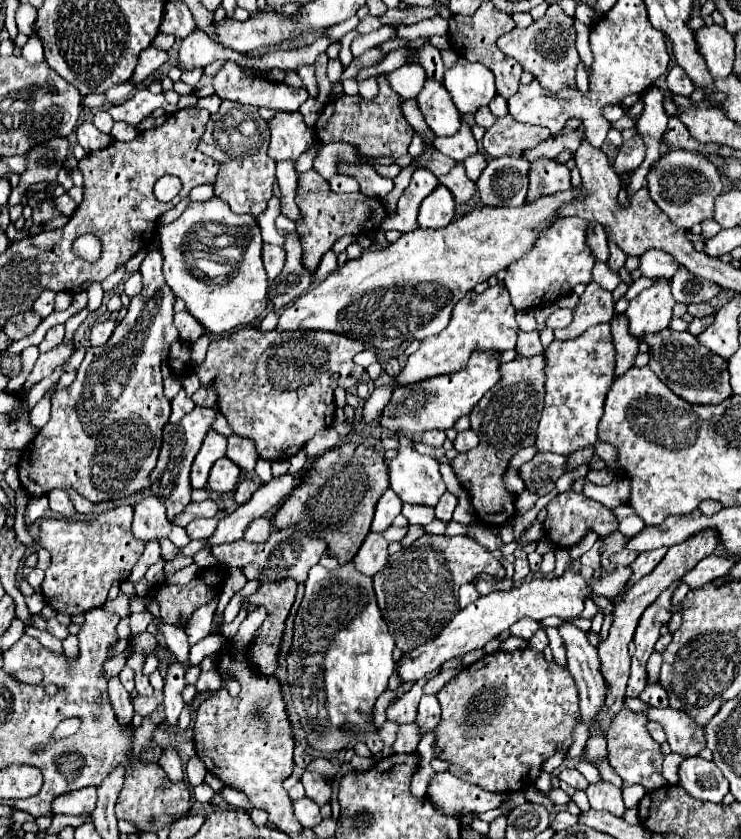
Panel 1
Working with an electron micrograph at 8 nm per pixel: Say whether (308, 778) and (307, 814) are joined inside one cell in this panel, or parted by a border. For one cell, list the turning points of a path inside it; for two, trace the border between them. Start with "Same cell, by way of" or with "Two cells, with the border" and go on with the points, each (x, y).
Two cells, with the border (306, 796), (310, 797), (310, 799), (313, 799), (320, 807)

